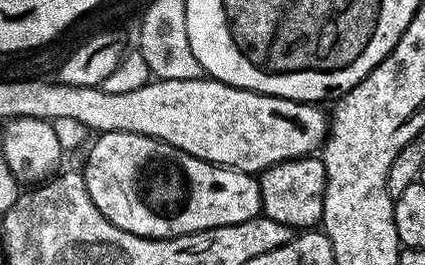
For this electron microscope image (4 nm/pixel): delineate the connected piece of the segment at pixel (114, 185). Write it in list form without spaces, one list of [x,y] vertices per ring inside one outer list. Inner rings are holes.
[[[107,131],[96,136],[97,139],[88,148],[89,160],[83,166],[83,174],[85,184],[87,185],[87,193],[91,193],[91,201],[95,201],[95,205],[99,209],[99,213],[103,213],[103,217],[107,217],[107,221],[111,221],[119,229],[123,229],[127,233],[135,233],[142,235],[144,239],[174,239],[180,235],[190,235],[191,233],[199,233],[207,229],[216,229],[223,225],[239,225],[239,221],[251,221],[258,218],[262,214],[261,210],[261,184],[250,172],[235,171],[232,167],[218,167],[216,163],[208,163],[199,157],[191,157],[187,153],[183,153],[179,149],[175,149],[171,145],[167,145],[158,139],[152,139],[146,135],[136,135],[135,133],[123,133],[122,131]]]

